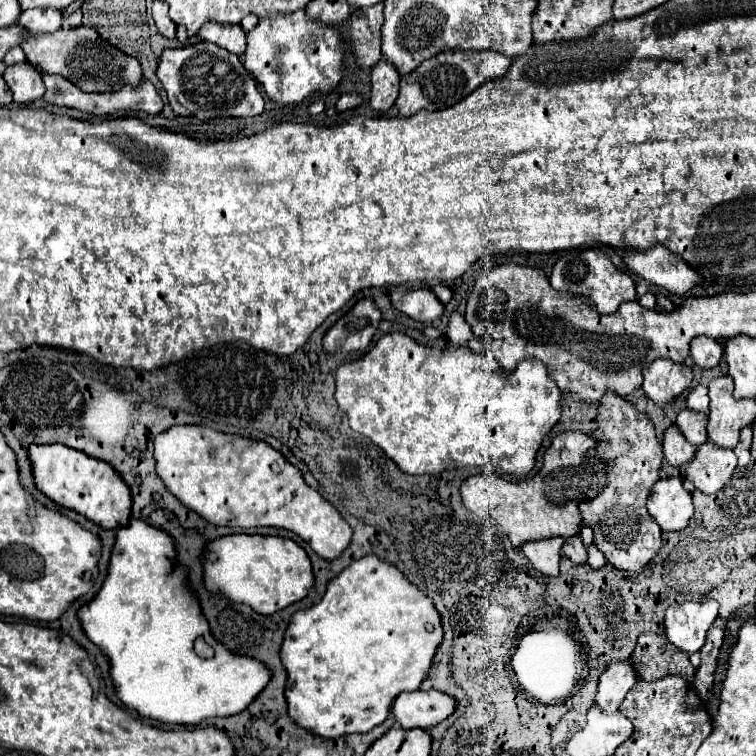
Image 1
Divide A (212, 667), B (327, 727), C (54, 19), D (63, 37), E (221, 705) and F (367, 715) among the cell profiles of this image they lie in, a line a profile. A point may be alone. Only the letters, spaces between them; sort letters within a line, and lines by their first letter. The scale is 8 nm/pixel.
A E
B F
C
D

